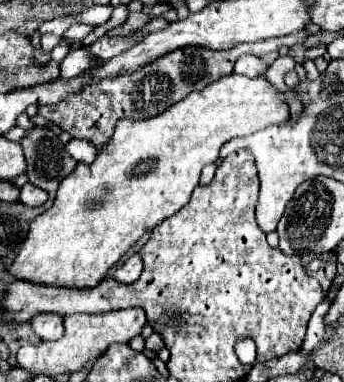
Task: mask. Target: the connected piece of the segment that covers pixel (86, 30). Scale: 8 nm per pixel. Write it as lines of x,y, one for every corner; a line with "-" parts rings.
76,23
76,25
72,25
66,33
64,33
64,37
68,37
68,39
72,39
72,41
82,41
86,35
90,35
92,31
94,31
96,27
88,27
88,25
82,25
82,23

